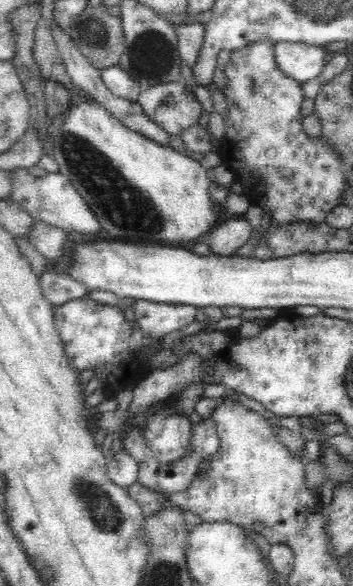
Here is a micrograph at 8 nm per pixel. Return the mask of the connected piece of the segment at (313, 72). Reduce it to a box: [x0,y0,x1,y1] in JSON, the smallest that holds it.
[275,41,327,83]

